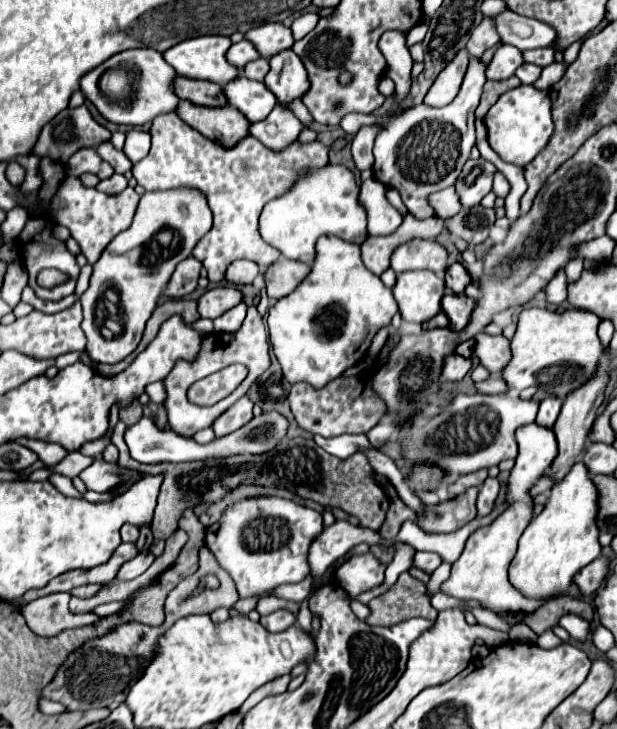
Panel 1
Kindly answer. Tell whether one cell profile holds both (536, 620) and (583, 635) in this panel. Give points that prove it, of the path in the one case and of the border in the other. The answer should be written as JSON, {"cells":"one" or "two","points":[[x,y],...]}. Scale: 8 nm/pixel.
{"cells":"two","points":[[559,624],[559,620],[568,613],[575,613],[584,616],[585,618],[587,618],[587,620],[591,620]]}

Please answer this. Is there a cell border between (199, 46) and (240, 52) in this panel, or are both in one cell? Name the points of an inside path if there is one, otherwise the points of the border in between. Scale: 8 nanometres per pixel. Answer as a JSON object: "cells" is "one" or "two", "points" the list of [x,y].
{"cells":"two","points":[[232,43],[232,46],[226,53],[226,59],[228,63],[239,69],[240,73]]}

